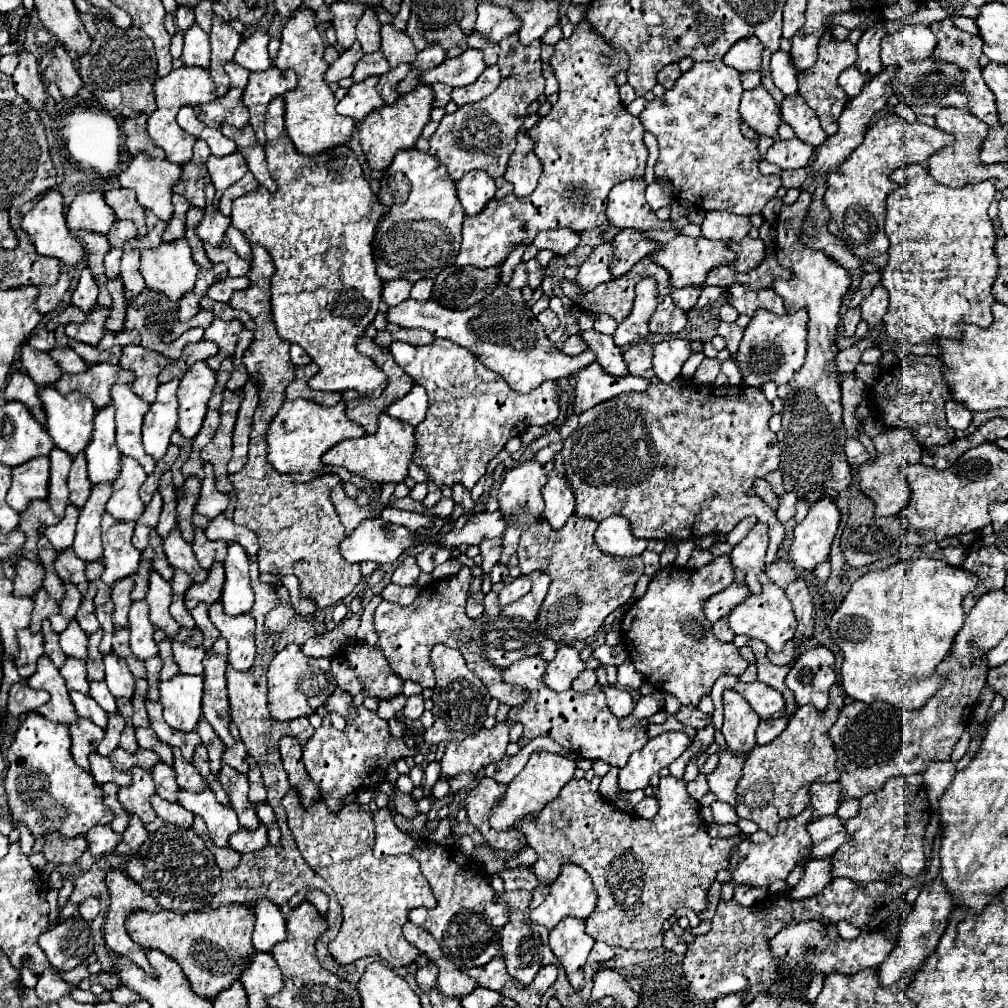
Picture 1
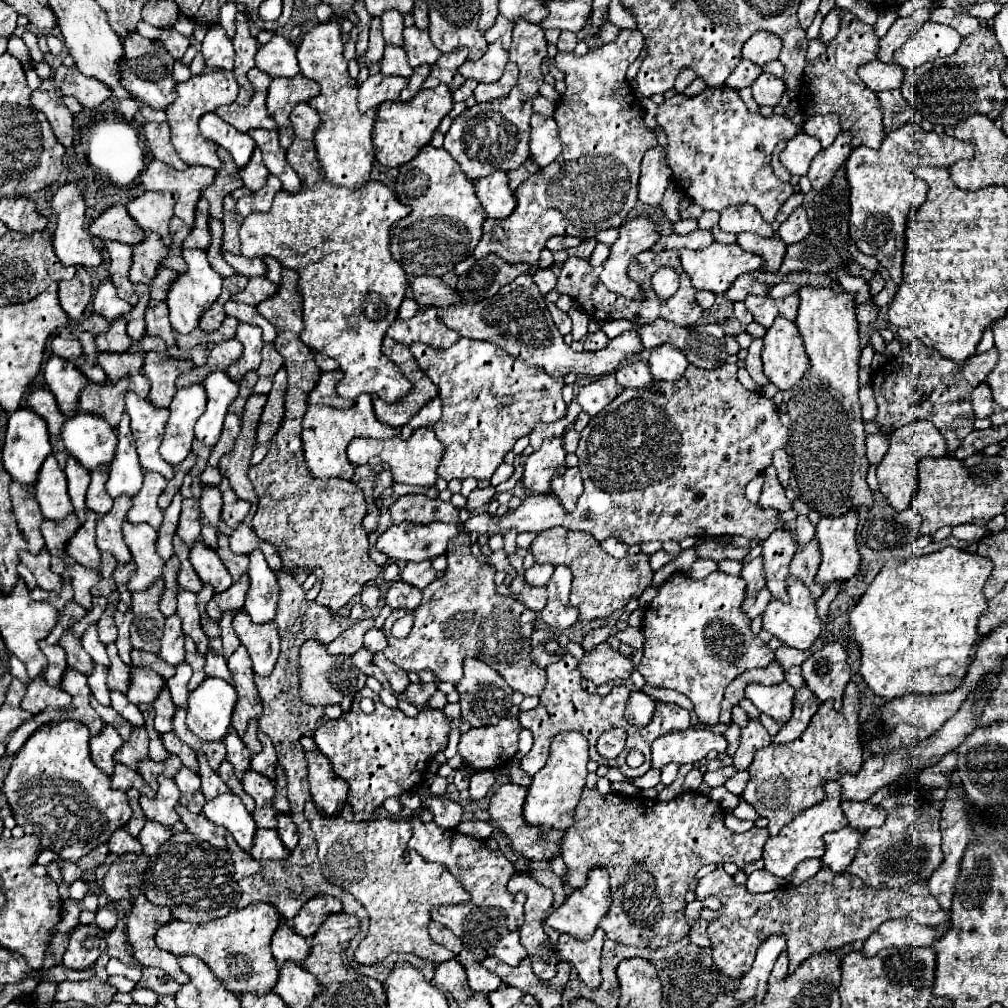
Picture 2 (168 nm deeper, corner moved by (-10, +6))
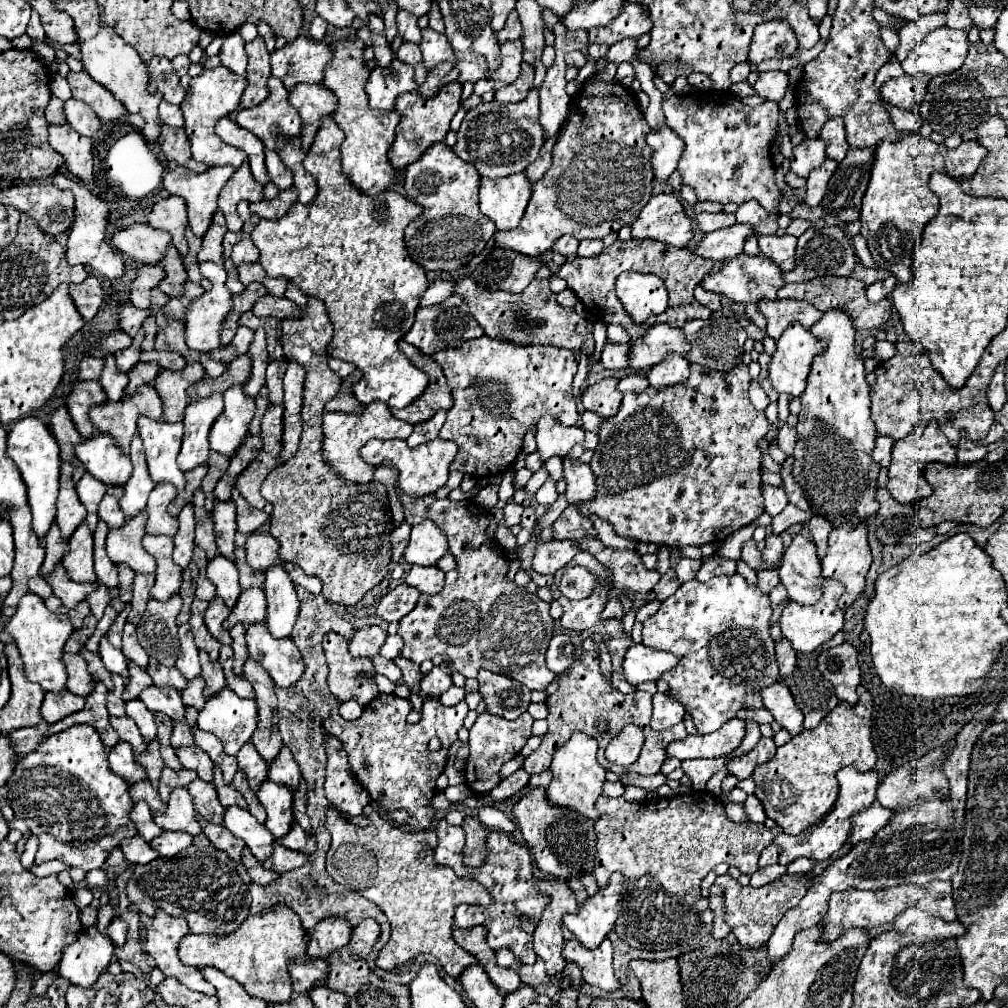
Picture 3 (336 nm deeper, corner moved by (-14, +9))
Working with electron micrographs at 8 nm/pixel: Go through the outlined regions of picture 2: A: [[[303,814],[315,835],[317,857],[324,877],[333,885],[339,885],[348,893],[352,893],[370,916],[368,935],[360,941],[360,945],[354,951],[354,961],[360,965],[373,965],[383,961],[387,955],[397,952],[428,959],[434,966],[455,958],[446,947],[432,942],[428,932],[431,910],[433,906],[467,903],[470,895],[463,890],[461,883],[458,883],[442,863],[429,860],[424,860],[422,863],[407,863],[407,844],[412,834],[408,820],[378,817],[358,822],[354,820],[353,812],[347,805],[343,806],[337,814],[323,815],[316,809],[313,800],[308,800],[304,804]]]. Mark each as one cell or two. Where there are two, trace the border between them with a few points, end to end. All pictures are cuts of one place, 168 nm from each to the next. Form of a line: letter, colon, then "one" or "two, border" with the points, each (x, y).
A: one

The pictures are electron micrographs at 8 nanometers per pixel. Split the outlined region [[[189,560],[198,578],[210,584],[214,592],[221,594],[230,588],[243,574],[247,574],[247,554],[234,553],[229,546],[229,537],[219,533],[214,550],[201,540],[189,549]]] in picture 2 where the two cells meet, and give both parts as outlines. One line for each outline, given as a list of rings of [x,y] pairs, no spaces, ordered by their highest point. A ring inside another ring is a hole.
[[[219,533],[215,551],[226,566],[233,582],[236,582],[243,574],[247,574],[249,564],[247,554],[234,553],[230,549],[228,536]]]
[[[201,540],[194,542],[189,549],[189,560],[198,578],[210,584],[214,592],[221,594],[230,588],[233,580],[216,551]]]

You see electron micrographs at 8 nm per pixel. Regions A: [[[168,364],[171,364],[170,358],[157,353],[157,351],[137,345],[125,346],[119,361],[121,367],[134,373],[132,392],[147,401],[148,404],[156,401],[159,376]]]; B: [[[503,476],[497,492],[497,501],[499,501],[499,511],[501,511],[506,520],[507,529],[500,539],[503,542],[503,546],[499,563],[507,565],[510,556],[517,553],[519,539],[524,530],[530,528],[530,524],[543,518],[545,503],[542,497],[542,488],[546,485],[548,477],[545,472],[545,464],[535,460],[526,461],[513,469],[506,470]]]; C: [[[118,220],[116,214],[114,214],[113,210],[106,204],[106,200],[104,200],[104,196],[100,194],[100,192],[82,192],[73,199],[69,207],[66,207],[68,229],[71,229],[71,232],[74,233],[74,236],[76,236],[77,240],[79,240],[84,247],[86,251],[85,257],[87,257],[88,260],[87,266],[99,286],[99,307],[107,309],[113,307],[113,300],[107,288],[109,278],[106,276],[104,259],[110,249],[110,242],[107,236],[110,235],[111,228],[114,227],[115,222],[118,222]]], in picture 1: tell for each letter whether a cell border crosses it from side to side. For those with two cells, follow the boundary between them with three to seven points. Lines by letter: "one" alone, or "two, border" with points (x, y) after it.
A: one
B: one
C: two, border (74, 233), (80, 230), (98, 232), (106, 236)

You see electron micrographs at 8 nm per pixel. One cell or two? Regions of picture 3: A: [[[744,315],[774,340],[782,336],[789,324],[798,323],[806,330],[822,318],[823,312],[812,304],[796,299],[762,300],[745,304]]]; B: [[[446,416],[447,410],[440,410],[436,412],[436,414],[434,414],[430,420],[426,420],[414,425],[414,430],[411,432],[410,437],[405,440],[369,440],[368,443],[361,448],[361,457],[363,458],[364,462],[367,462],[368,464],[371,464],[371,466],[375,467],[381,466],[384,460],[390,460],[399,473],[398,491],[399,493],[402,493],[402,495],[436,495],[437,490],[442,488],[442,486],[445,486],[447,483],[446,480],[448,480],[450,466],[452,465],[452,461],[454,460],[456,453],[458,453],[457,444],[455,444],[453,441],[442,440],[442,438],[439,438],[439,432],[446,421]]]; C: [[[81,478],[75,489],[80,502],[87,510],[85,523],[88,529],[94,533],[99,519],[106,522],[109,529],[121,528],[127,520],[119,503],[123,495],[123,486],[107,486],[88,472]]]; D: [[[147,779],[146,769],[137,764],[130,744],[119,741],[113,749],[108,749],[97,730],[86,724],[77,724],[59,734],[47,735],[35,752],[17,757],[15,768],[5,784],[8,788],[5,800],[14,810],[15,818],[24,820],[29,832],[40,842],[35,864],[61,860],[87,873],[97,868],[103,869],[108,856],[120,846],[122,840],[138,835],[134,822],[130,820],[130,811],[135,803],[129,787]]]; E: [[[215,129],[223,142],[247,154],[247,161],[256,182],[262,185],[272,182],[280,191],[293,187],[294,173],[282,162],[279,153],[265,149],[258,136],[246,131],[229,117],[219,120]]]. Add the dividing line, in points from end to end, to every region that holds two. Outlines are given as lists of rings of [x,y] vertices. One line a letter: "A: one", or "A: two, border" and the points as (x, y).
A: two, border (757, 303), (759, 311), (766, 320), (765, 330)
B: two, border (438, 437), (423, 441), (414, 447), (409, 447), (405, 440)
C: two, border (107, 486), (98, 504), (97, 515), (99, 518)
D: two, border (109, 749), (107, 754), (109, 769), (130, 784)
E: two, border (265, 149), (264, 163), (271, 181)

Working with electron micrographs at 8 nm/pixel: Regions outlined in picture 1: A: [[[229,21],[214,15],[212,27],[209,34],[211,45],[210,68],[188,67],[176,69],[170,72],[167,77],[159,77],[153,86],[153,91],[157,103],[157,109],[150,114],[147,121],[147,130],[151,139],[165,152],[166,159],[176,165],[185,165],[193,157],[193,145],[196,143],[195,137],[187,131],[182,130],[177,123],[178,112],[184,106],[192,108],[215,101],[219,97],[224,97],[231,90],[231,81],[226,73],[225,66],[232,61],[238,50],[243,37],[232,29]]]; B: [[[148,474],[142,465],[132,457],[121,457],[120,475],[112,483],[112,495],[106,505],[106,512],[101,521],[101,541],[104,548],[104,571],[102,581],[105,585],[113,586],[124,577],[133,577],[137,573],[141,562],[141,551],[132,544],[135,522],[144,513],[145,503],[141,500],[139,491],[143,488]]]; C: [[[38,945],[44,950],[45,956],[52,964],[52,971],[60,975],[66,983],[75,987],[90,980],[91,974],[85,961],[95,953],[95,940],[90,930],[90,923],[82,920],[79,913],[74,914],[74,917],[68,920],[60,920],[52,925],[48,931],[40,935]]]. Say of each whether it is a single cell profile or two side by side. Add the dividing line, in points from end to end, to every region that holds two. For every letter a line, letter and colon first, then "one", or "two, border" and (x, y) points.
A: two, border (209, 68), (214, 83), (218, 97)
B: two, border (106, 512), (118, 520), (134, 522)
C: two, border (84, 963), (77, 964), (70, 970), (60, 970), (54, 966), (52, 967)

